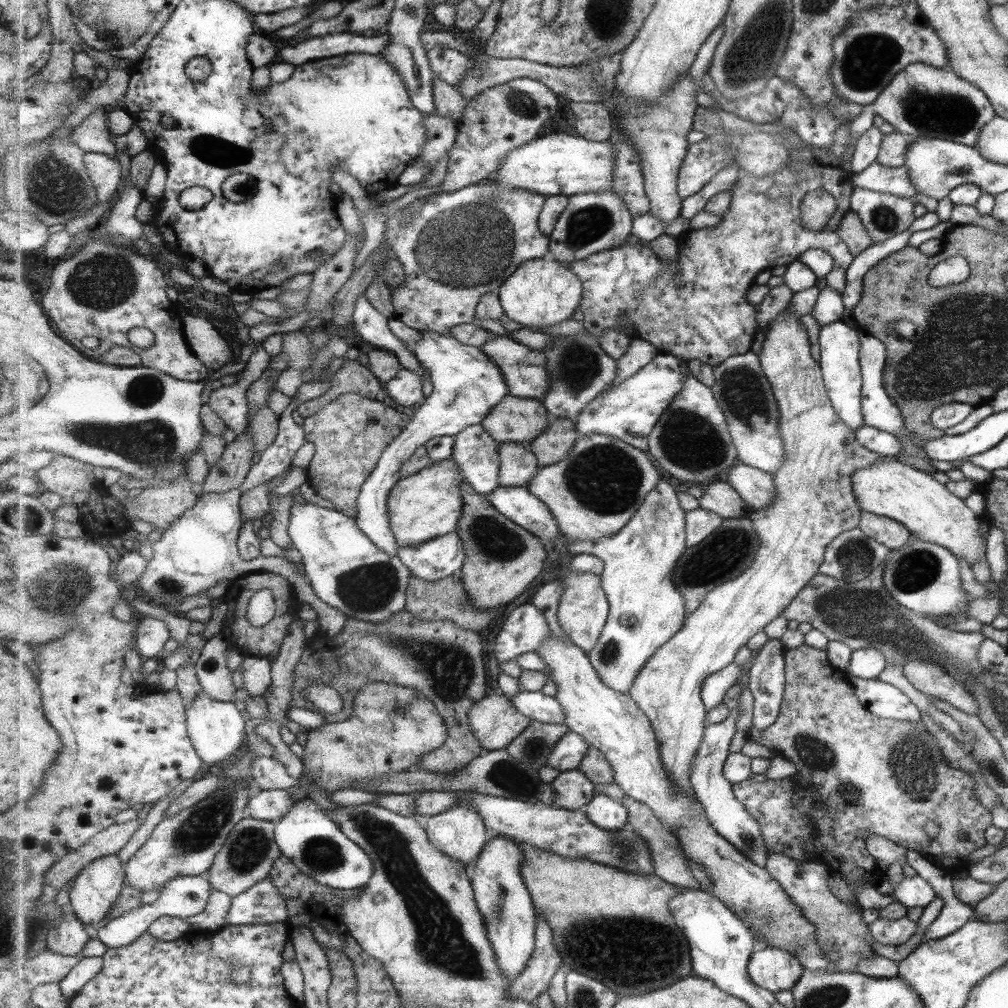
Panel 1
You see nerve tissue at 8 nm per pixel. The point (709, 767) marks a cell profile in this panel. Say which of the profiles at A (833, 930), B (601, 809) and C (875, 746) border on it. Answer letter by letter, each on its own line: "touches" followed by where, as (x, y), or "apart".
A: touches (767, 859)
B: apart
C: touches (753, 817)

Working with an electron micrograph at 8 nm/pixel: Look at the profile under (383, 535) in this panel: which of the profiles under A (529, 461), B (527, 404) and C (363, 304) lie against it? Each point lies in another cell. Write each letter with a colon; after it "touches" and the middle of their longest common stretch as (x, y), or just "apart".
A: apart
B: touches (494, 408)
C: touches (411, 353)

